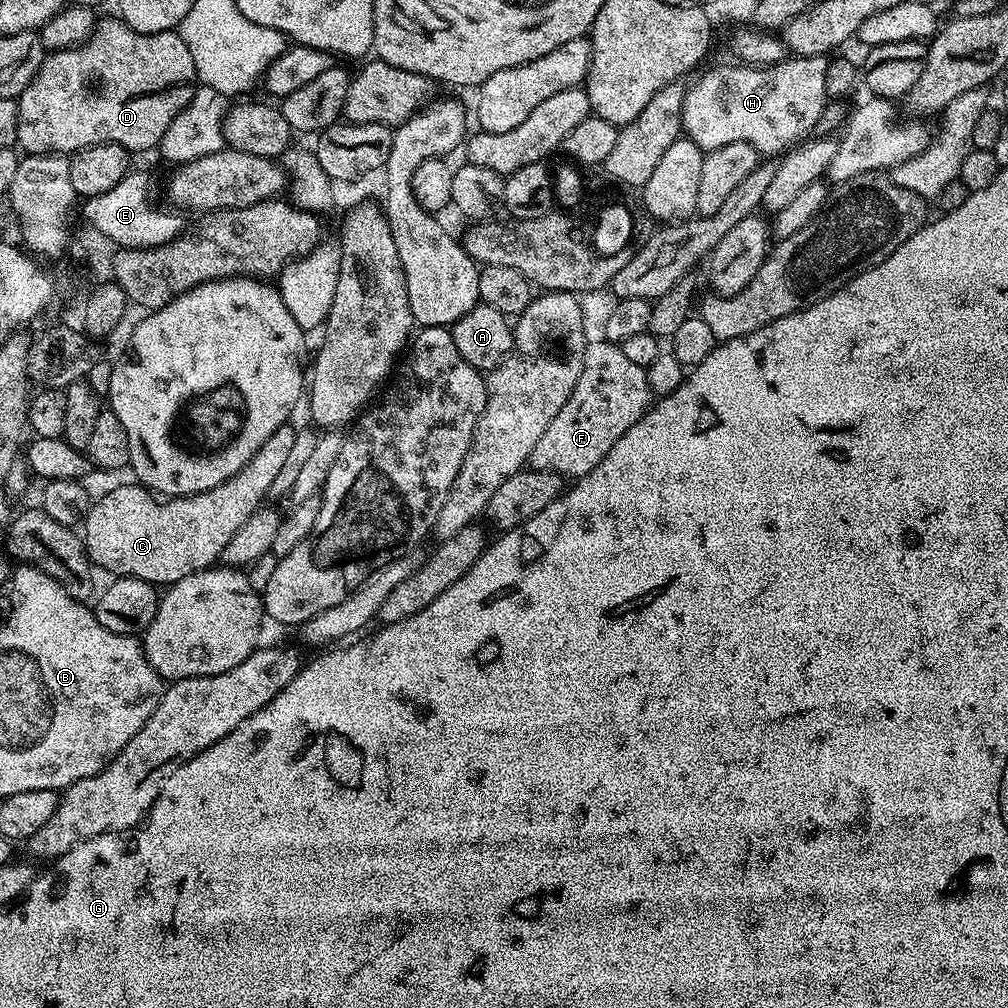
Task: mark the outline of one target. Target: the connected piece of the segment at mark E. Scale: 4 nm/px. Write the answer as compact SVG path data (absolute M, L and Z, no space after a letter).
M129 174L110 190L101 196L93 196L87 201L84 212L90 224L106 234L116 244L117 249L122 248L157 248L180 235L182 223L176 216L168 212L159 212L152 208L148 202L148 184L140 176Z

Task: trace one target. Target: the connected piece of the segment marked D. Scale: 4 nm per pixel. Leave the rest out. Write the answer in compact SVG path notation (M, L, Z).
M119 18L113 20L101 19L93 28L91 34L80 44L73 48L67 48L61 52L48 52L40 68L36 71L36 77L25 86L18 97L18 134L16 144L25 153L33 156L50 156L53 154L75 154L84 148L98 146L99 144L121 144L127 148L129 153L148 152L157 147L166 130L179 112L190 102L192 95L196 92L198 81L194 70L194 58L190 58L190 46L180 37L179 31L171 32L136 32L129 24Z

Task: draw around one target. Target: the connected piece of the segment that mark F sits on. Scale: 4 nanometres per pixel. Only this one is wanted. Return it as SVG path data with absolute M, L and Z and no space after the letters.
M603 338L589 343L584 349L584 369L570 394L566 406L554 414L554 422L546 426L538 446L534 446L531 467L538 472L553 472L561 478L579 478L590 474L610 446L634 426L648 411L653 399L648 388L648 374L642 366L634 366L622 354L619 343Z

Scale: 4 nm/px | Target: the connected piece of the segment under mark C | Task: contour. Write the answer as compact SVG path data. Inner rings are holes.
M286 423L274 430L250 463L214 490L160 499L139 482L110 489L93 503L82 525L88 559L97 569L112 572L108 574L113 577L133 576L157 586L174 585L190 574L213 567L223 557L226 542L242 530L242 522L268 500L270 485L294 447L297 429L292 427Z

